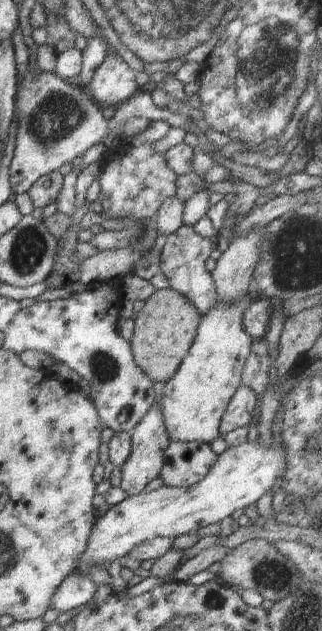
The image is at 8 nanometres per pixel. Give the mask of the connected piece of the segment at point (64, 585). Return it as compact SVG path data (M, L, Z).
M83 573L71 574L62 581L50 600L50 608L65 612L87 604L94 597L98 586Z

